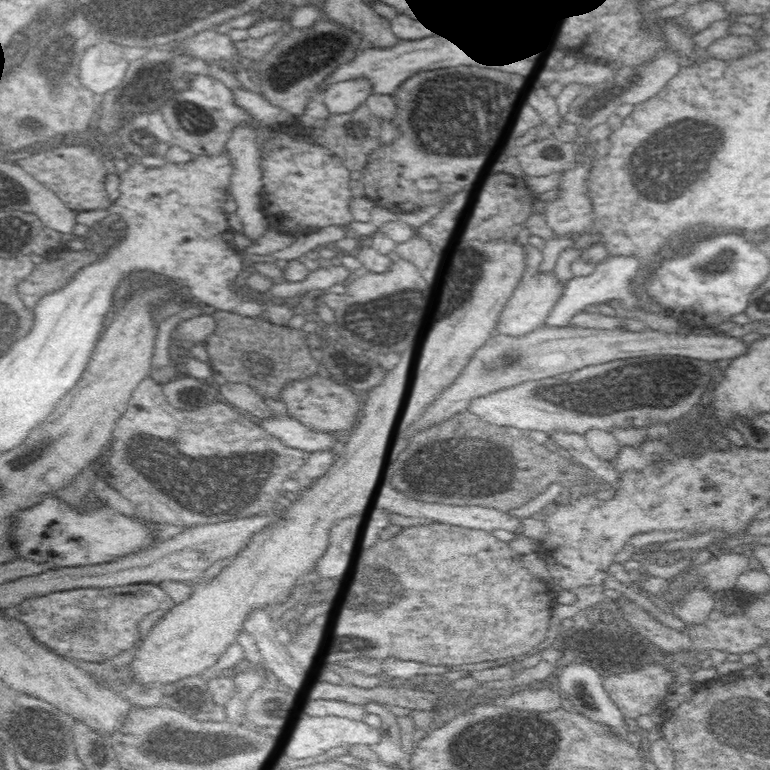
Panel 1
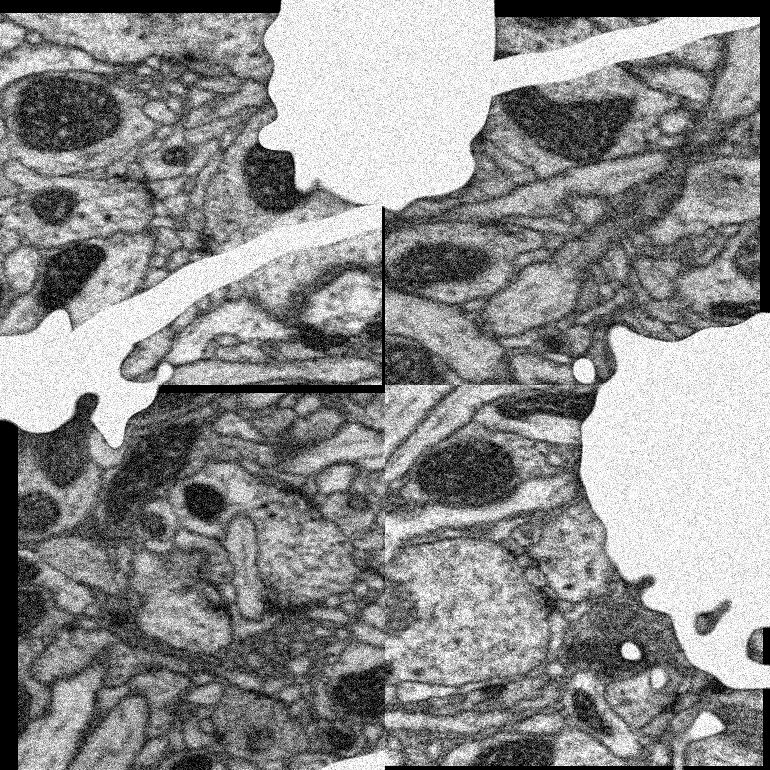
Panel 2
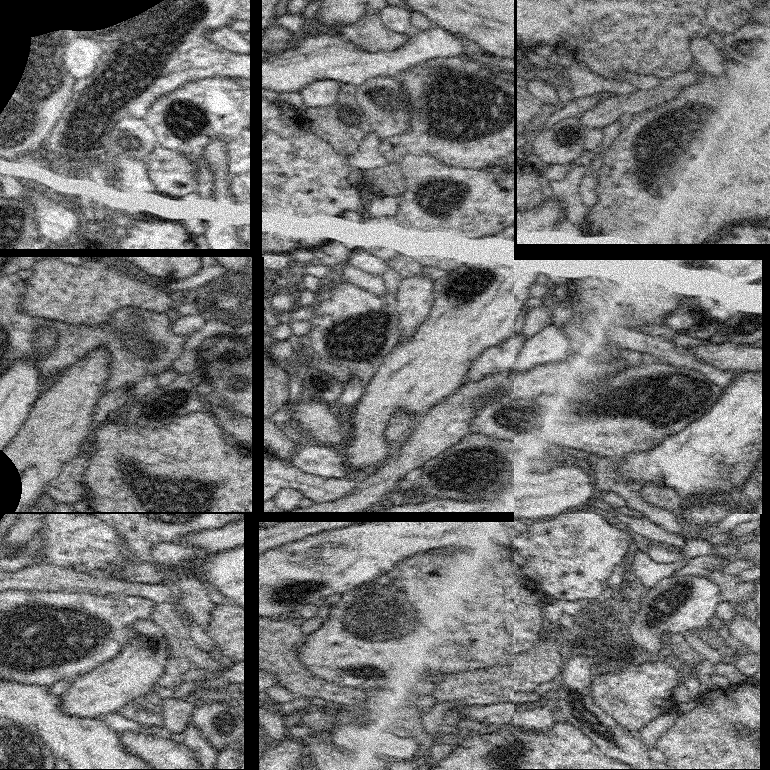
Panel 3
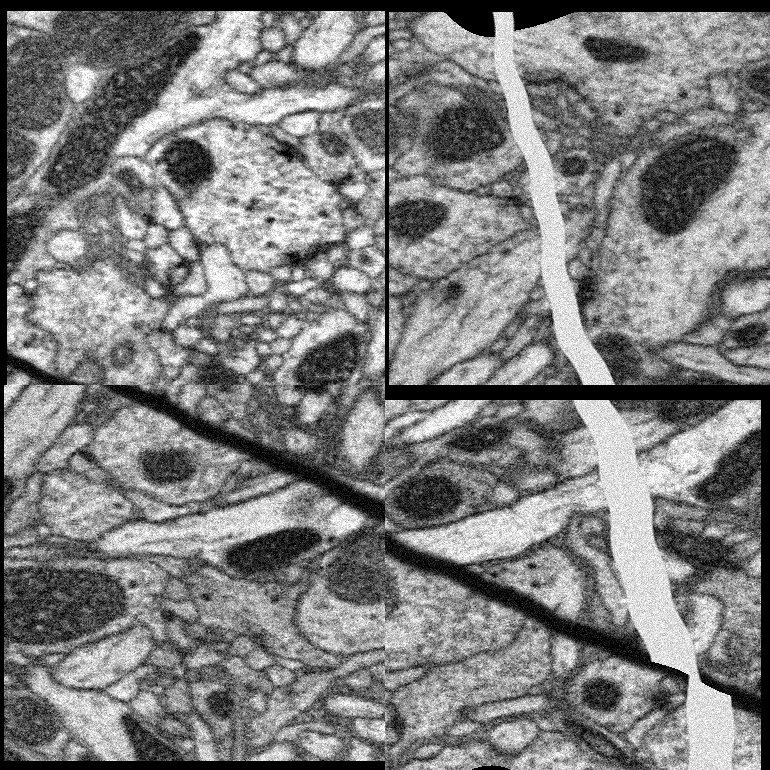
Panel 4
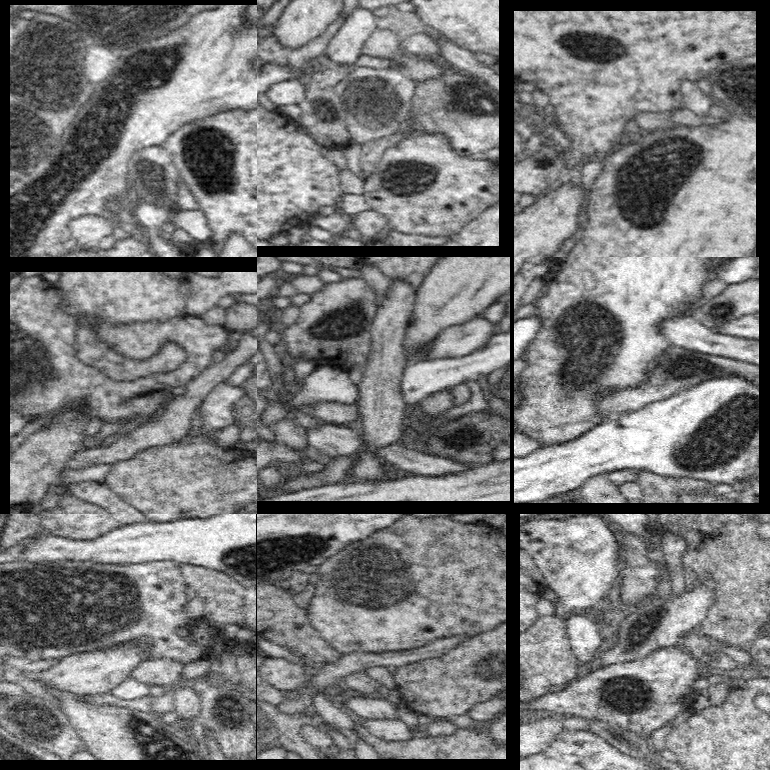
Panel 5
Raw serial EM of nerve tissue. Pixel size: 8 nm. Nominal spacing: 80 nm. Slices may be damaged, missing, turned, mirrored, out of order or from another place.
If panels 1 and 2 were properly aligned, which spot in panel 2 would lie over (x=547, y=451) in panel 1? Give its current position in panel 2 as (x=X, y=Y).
(x=550, y=458)

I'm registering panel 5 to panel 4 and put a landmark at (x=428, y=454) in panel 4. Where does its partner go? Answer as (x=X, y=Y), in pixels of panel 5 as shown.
(x=465, y=400)

